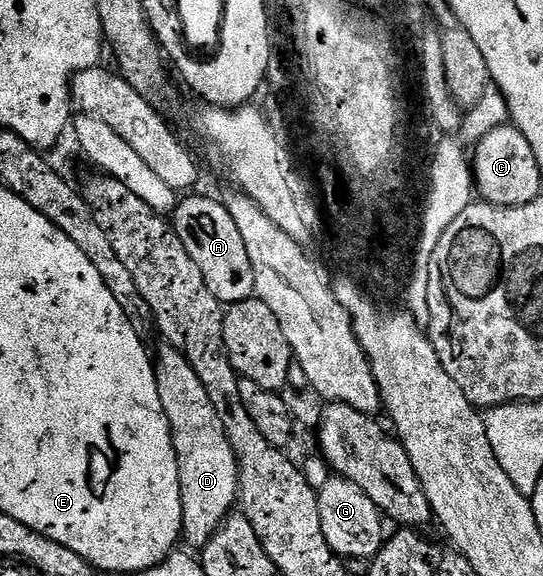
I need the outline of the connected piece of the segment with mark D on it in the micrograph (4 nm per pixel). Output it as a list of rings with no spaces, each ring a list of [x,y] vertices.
[[[166,344],[160,347],[159,354],[157,350],[153,361],[157,392],[161,392],[161,405],[165,407],[165,416],[169,416],[173,448],[177,452],[183,504],[182,537],[189,545],[202,548],[216,534],[227,515],[236,509],[239,496],[239,459],[235,457],[229,444],[229,436],[225,432],[225,424],[221,424],[221,416],[217,416],[217,408],[213,408],[213,400],[209,400],[209,392],[205,392],[205,384],[201,384],[197,372],[193,372],[193,364],[189,364],[189,360],[177,348]]]

